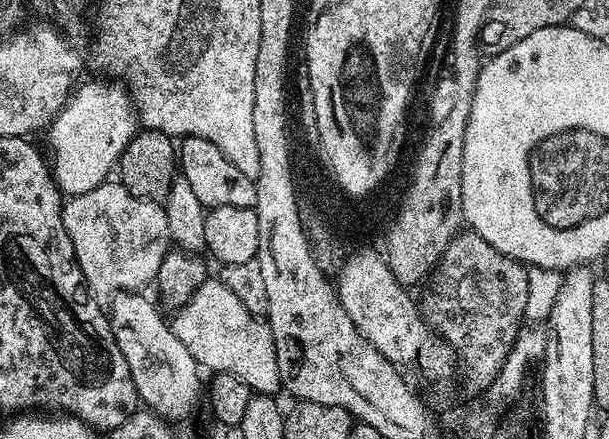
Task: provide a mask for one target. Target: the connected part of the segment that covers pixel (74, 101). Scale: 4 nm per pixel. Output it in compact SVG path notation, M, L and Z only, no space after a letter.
M98 78L88 83L80 82L59 110L59 116L45 131L51 146L51 173L59 190L67 197L89 193L89 189L97 189L97 185L108 182L110 175L107 174L116 170L123 150L137 134L135 104L127 94L126 86L119 81Z

